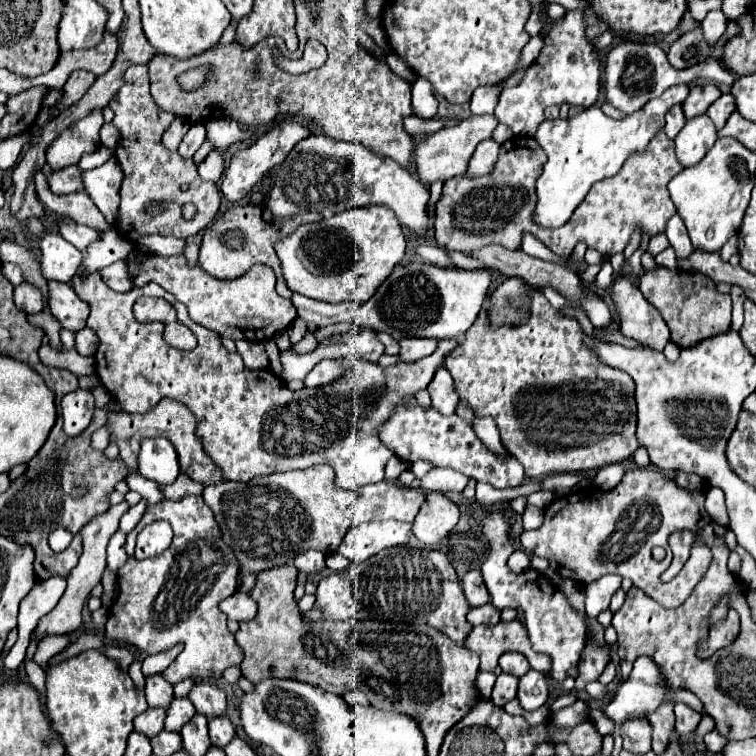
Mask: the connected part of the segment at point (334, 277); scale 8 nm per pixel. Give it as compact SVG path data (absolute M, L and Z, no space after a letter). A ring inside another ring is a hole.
M387 206L351 208L319 224L303 224L277 242L277 256L291 290L323 302L367 302L405 256L405 236ZM349 264L349 266L343 266Z

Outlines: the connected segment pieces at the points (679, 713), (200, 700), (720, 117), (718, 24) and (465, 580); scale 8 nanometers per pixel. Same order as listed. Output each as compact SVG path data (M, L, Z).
M675 704L675 718L677 718L675 732L679 736L687 736L687 734L695 732L695 728L701 720L701 714L695 712L693 708L689 708L687 704Z
M197 682L189 692L189 700L197 708L197 712L207 716L209 720L225 714L225 708L227 708L225 706L225 692L209 682Z
M723 94L721 98L717 98L717 102L713 102L707 110L707 116L713 120L717 132L725 126L727 118L731 116L731 112L735 110L735 98L731 94Z
M709 10L705 20L701 22L703 36L707 38L707 44L711 44L711 46L715 46L715 42L719 42L725 28L727 28L727 18L721 10Z
M469 570L461 578L461 588L463 588L463 594L465 594L469 606L483 606L489 602L489 592L485 590L479 570Z

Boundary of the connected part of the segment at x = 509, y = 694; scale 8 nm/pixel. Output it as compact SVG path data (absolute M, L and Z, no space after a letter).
M501 672L501 674L497 676L495 686L493 686L491 702L493 702L495 706L505 706L509 700L513 700L515 694L517 694L517 682L519 682L519 680L517 680L515 676L509 676L509 674Z

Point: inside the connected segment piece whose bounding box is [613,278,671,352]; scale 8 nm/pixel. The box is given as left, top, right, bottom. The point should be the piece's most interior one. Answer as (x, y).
(638, 319)

